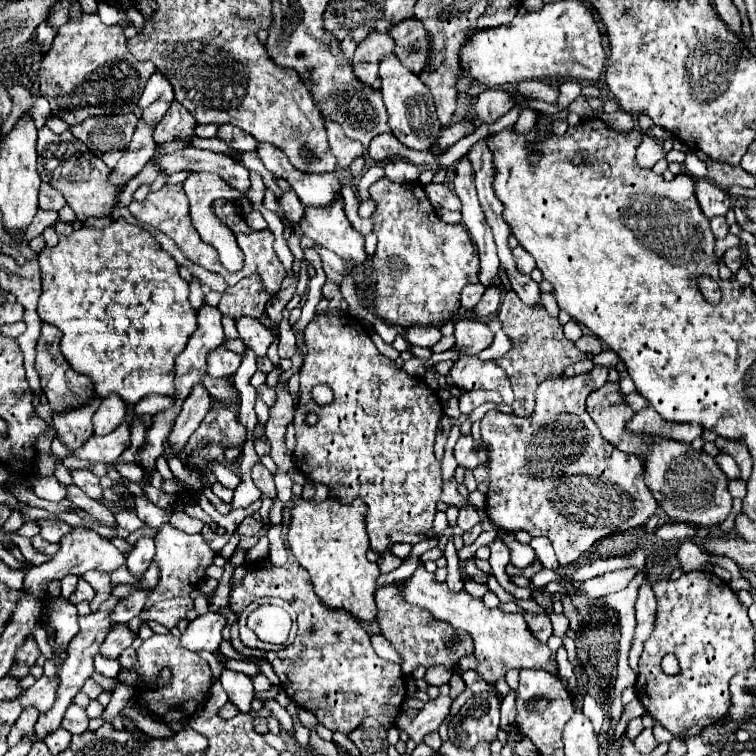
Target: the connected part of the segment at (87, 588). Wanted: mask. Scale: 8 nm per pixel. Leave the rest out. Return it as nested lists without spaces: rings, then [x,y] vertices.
[[[80,578],[76,590],[72,592],[72,596],[70,596],[68,600],[70,600],[72,604],[78,604],[78,602],[82,602],[82,600],[92,600],[92,598],[94,598],[94,588],[92,588],[84,578]]]

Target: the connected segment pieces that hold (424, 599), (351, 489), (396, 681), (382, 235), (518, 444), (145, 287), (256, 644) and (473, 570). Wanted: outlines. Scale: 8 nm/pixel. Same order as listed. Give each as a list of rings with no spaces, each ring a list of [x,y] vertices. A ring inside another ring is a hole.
[[[420,564],[410,578],[400,582],[400,596],[408,604],[430,612],[432,616],[436,616],[436,620],[450,622],[452,628],[464,630],[472,636],[476,650],[474,654],[460,659],[457,666],[460,675],[466,670],[476,670],[488,684],[496,684],[512,668],[534,668],[546,670],[550,674],[558,672],[558,664],[550,660],[552,652],[544,642],[538,642],[532,636],[522,614],[502,612],[500,608],[486,608],[482,598],[474,598],[466,590],[452,592],[446,582],[436,582],[434,574],[426,572],[424,564]]]
[[[348,314],[314,316],[304,328],[304,344],[306,356],[300,368],[300,400],[294,412],[298,442],[294,450],[296,466],[314,482],[324,482],[329,488],[329,496],[336,496],[343,504],[350,504],[356,497],[368,504],[366,530],[370,548],[378,554],[392,548],[390,532],[428,532],[436,514],[436,502],[442,494],[442,468],[432,450],[442,416],[438,396],[420,378],[412,378],[396,368],[394,360],[382,356],[362,324]],[[322,382],[334,392],[334,402],[330,406],[318,406],[310,398],[310,388]],[[310,412],[318,416],[318,422],[312,426],[306,422]]]
[[[294,560],[284,568],[272,570],[250,564],[248,576],[244,576],[244,580],[230,592],[230,608],[232,612],[240,612],[252,600],[262,596],[278,596],[294,604],[298,614],[300,626],[296,640],[280,652],[264,654],[292,702],[314,712],[322,726],[346,736],[358,728],[366,716],[372,716],[384,728],[390,728],[398,718],[406,696],[404,674],[396,662],[384,660],[374,652],[362,624],[358,624],[358,620],[350,620],[346,612],[330,612],[330,608],[322,608],[322,604],[318,604],[318,596],[314,596],[314,588],[310,588],[308,572],[298,568],[298,562]]]
[[[380,178],[370,186],[370,200],[374,200],[376,210],[372,214],[372,232],[378,236],[378,248],[374,252],[372,276],[374,284],[370,292],[374,296],[372,310],[378,318],[388,324],[408,326],[440,326],[452,320],[460,308],[460,292],[466,284],[478,282],[480,258],[470,240],[470,234],[462,224],[446,224],[436,216],[422,184],[418,182],[418,194],[414,192],[416,184],[398,184],[388,178]]]
[[[594,366],[588,374],[544,380],[536,390],[536,408],[530,418],[490,410],[480,422],[482,438],[490,444],[490,458],[488,468],[478,466],[474,470],[474,478],[476,482],[490,482],[486,494],[488,518],[500,530],[526,530],[530,536],[550,538],[562,566],[580,558],[580,554],[596,540],[610,536],[616,530],[628,530],[644,524],[658,508],[658,502],[654,502],[652,492],[644,484],[644,460],[608,444],[586,412],[586,396],[602,387],[607,378],[608,368]]]
[[[124,218],[104,230],[82,226],[70,236],[60,236],[58,246],[44,248],[38,262],[42,272],[38,316],[62,330],[62,354],[76,372],[94,380],[100,398],[118,394],[126,404],[136,404],[148,394],[174,394],[174,360],[196,330],[196,312],[190,308],[188,282],[178,274],[176,260],[162,252],[146,230]]]
[[[240,613],[240,618],[238,618],[238,626],[240,626],[240,638],[242,642],[248,646],[248,648],[262,648],[262,650],[270,650],[272,644],[266,644],[262,642],[250,628],[246,625],[246,614]]]
[[[468,558],[468,560],[460,560],[460,564],[464,564],[462,572],[468,576],[468,580],[480,580],[480,582],[486,582],[486,574],[476,566],[476,558]]]

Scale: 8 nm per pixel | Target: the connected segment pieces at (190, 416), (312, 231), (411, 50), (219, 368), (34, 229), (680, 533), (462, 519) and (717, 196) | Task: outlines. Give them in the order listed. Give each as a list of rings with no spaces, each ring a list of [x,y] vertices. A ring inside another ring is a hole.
[[[196,384],[192,388],[190,396],[186,396],[186,400],[182,404],[182,412],[178,414],[178,420],[174,422],[174,428],[168,436],[174,456],[178,456],[178,452],[184,448],[186,440],[190,438],[190,432],[194,432],[194,428],[198,428],[202,418],[208,414],[210,402],[212,402],[212,396],[204,384]]]
[[[334,200],[330,208],[306,208],[300,230],[316,244],[336,252],[344,260],[362,264],[366,260],[364,236],[346,218],[344,200]]]
[[[416,18],[402,20],[400,24],[392,26],[388,34],[396,42],[394,54],[398,60],[410,68],[410,72],[420,74],[426,66],[426,54],[428,54],[428,38],[424,32],[424,26]]]
[[[218,346],[207,356],[207,374],[214,378],[233,376],[240,366],[240,356],[224,346]]]
[[[38,208],[36,216],[34,216],[34,222],[30,224],[30,228],[26,228],[26,230],[22,232],[20,238],[24,238],[26,242],[30,242],[34,236],[40,236],[42,230],[48,228],[48,226],[52,226],[56,220],[58,220],[58,212],[46,212],[46,210],[40,210],[40,208]]]
[[[672,522],[669,524],[664,524],[656,531],[656,536],[661,538],[665,542],[670,542],[671,540],[684,540],[686,536],[694,536],[696,530],[692,526],[686,526],[686,523],[682,522]]]
[[[466,504],[460,508],[460,514],[458,514],[458,526],[466,532],[466,530],[472,530],[476,524],[480,522],[480,516],[478,516],[478,510],[472,506],[472,504]]]
[[[700,178],[700,180],[698,180],[696,196],[698,196],[698,202],[700,202],[702,212],[704,212],[708,218],[724,216],[724,214],[730,210],[728,192],[722,190],[722,188],[718,188],[714,182],[710,182],[710,180],[706,180],[706,178]]]

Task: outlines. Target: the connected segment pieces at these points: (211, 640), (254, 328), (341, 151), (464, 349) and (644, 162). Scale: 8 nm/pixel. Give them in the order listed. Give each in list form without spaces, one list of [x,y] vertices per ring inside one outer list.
[[[208,610],[206,614],[198,616],[192,620],[182,634],[182,648],[198,652],[198,650],[208,650],[216,652],[220,642],[222,642],[222,630],[228,626],[228,618],[222,612],[212,612]]]
[[[240,316],[236,320],[236,328],[238,328],[238,334],[244,340],[244,344],[248,348],[252,348],[256,352],[256,356],[266,354],[268,346],[272,344],[272,334],[260,320],[254,320],[252,316]]]
[[[324,120],[324,128],[328,132],[328,142],[330,142],[330,150],[336,156],[338,164],[342,168],[348,168],[352,164],[354,158],[364,154],[364,146],[358,144],[356,140],[350,140],[346,136],[342,136],[342,126],[334,120]]]
[[[458,320],[454,324],[454,338],[456,344],[452,350],[458,352],[458,356],[474,356],[492,344],[494,334],[484,322]]]
[[[642,134],[642,142],[638,146],[638,152],[636,152],[636,164],[640,168],[652,168],[660,158],[664,158],[664,150],[662,146],[648,134]]]

